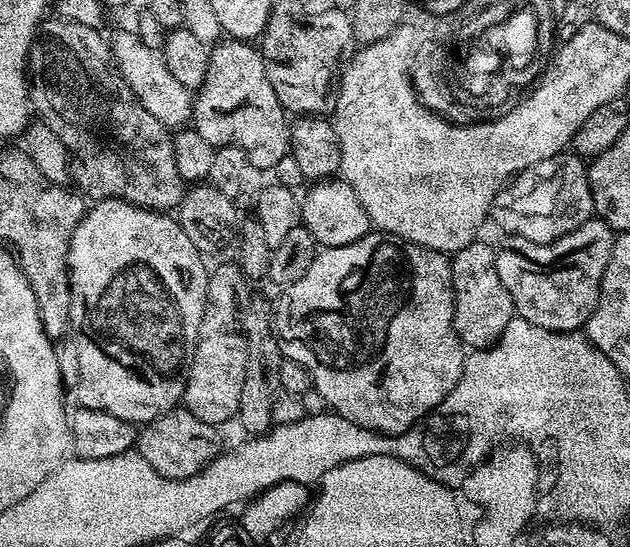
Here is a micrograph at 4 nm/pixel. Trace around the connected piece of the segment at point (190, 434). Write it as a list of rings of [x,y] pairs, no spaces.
[[[180,406],[173,412],[150,420],[137,432],[137,451],[153,466],[158,477],[164,480],[187,480],[203,471],[216,456],[220,455],[219,436],[216,425],[201,422],[186,407]]]

